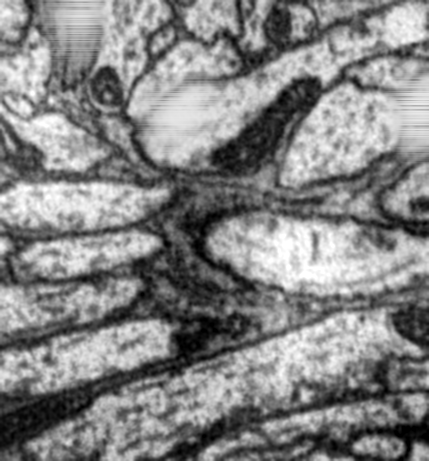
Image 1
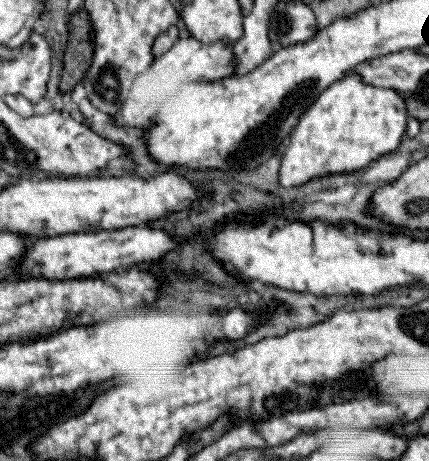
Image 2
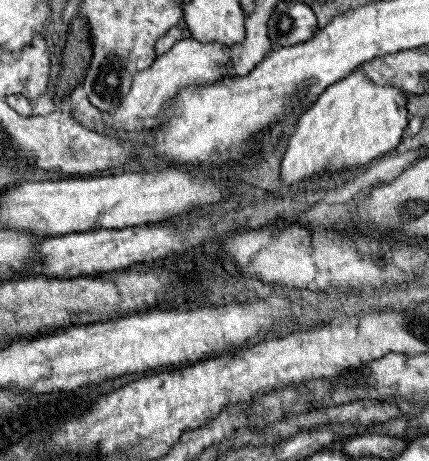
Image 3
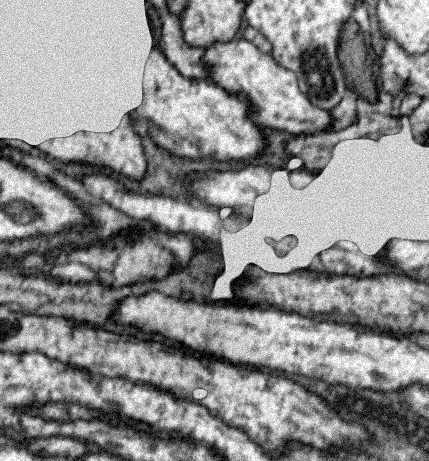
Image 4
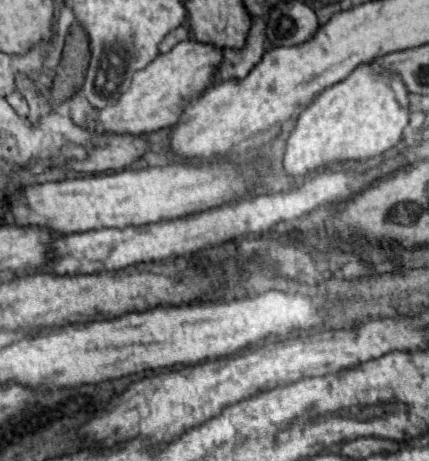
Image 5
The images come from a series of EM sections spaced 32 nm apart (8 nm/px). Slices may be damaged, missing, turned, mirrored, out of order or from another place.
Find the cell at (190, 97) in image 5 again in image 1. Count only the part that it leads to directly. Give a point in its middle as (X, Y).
(189, 60)

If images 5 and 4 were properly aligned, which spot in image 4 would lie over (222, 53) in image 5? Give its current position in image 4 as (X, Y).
(206, 53)

